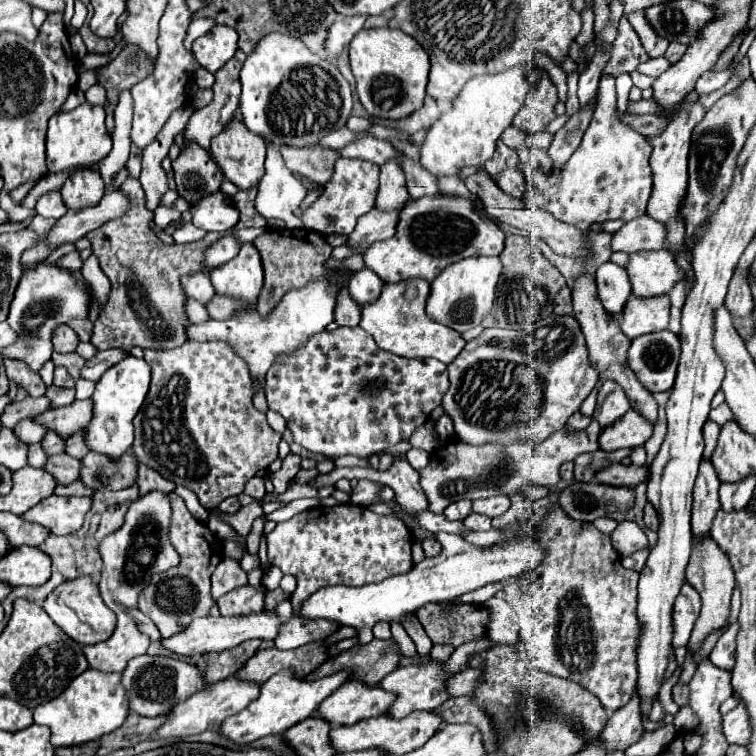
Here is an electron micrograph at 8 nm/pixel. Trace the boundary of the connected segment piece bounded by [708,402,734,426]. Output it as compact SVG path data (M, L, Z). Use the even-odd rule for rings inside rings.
M724 402L717 408L711 409L708 419L722 426L726 422L734 420L734 416L727 403Z

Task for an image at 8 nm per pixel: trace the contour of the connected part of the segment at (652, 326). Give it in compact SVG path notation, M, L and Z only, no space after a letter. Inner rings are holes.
M661 295L661 299L629 299L625 311L621 313L621 331L635 339L639 335L663 331L669 325L669 297Z

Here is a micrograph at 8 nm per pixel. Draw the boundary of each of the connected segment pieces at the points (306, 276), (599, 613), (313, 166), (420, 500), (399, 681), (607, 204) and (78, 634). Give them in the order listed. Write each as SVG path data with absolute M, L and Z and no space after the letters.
M269 229L265 235L257 237L253 241L253 245L259 249L261 259L263 259L263 271L265 271L265 285L261 289L259 301L257 301L257 313L259 315L269 315L277 303L281 301L281 297L291 291L291 289L299 289L305 283L321 277L323 273L333 273L333 269L325 269L323 263L331 257L331 245L315 231L277 231L277 229Z
M553 507L551 509L551 513L539 525L539 529L541 531L533 539L545 547L545 551L547 551L545 563L541 567L537 567L535 571L529 571L529 573L513 579L519 585L519 589L523 591L523 601L527 601L525 615L523 615L523 621L521 621L521 637L525 639L529 661L539 671L545 671L545 673L551 673L551 675L557 675L557 677L563 677L563 679L569 679L569 681L579 683L583 689L587 689L589 693L593 693L607 711L617 711L619 707L623 707L623 705L629 703L629 699L635 693L635 681L637 681L637 669L635 669L635 663L633 663L633 639L637 637L637 613L635 611L637 611L637 575L639 573L621 567L621 559L619 559L617 551L613 551L613 545L611 545L611 537L609 535L597 531L593 527L593 523L581 523L581 521L569 519L569 515L565 515L559 507Z
M281 145L279 147L285 165L299 175L305 175L309 181L325 185L331 179L333 173L333 163L337 161L339 153L333 149L325 149L319 145L311 147L289 147Z
M405 457L395 459L389 471L375 471L369 467L335 467L331 473L315 477L309 485L321 489L323 485L335 485L339 479L369 479L375 483L383 483L395 491L393 501L411 515L429 509L427 497L419 485L419 473L405 461Z
M429 661L427 665L407 665L407 667L397 667L395 671L391 671L379 685L381 689L389 691L395 695L395 701L391 703L387 715L393 719L403 719L405 715L413 713L413 711L431 711L435 707L439 707L445 699L445 681L449 679L449 675L445 675L441 671L439 663Z
M603 77L597 95L599 101L583 141L559 173L545 171L541 165L531 167L531 163L519 163L519 171L525 175L527 185L523 203L533 203L535 207L549 211L555 219L571 223L583 231L593 223L605 223L609 219L631 221L645 215L653 185L649 171L651 145L643 135L617 117L615 79Z
M77 577L73 581L63 581L47 599L43 609L47 615L77 643L81 645L95 645L113 633L115 627L115 613L103 603L99 595L99 587L93 577Z

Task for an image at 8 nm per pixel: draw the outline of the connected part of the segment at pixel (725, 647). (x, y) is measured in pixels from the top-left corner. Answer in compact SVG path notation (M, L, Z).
M731 629L731 633L723 633L721 639L717 641L717 645L713 647L709 661L715 663L715 667L721 667L725 671L733 671L735 655L737 655L735 653L735 649L737 649L735 635L737 635L737 629Z

